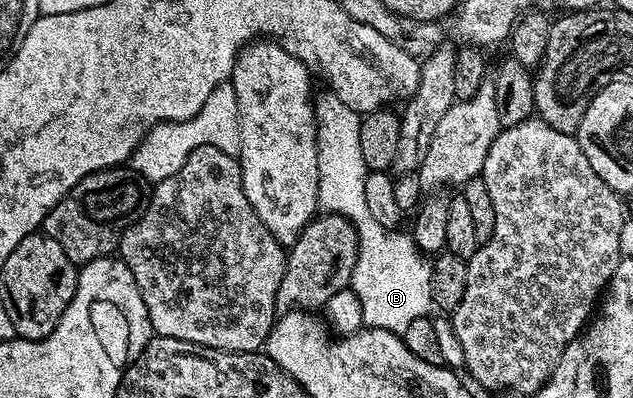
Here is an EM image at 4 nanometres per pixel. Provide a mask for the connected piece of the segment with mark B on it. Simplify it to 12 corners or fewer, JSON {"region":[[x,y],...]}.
{"region":[[314,95],[318,209],[358,234],[368,329],[434,307],[430,261],[366,206],[361,116]]}

